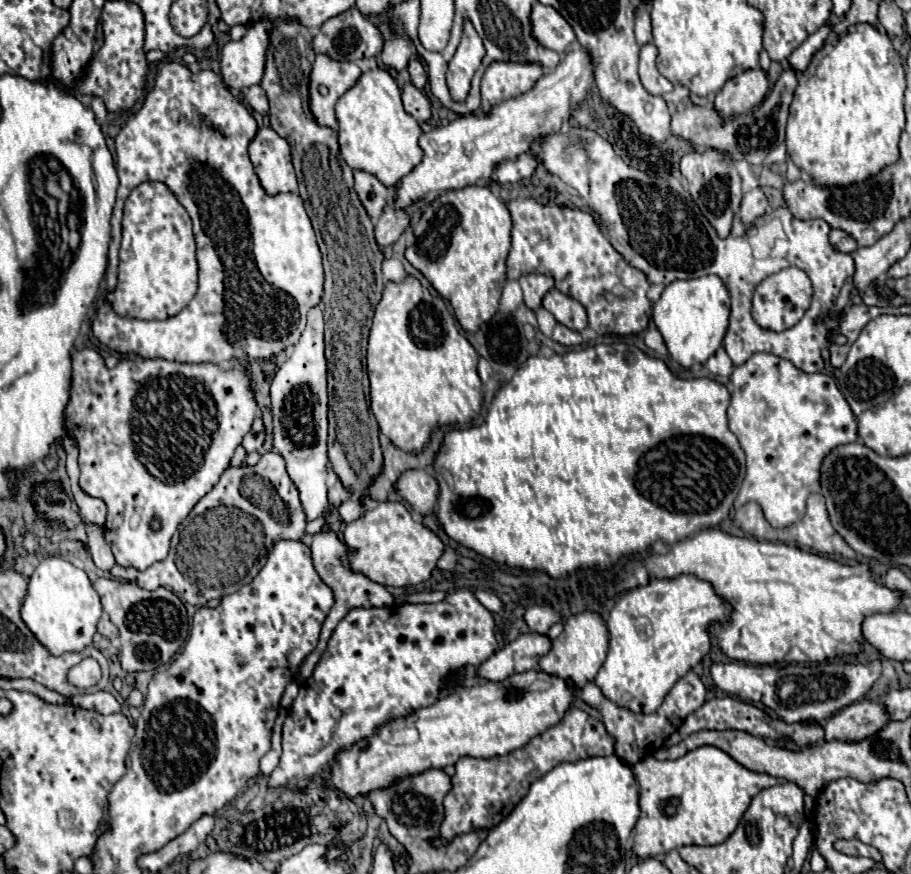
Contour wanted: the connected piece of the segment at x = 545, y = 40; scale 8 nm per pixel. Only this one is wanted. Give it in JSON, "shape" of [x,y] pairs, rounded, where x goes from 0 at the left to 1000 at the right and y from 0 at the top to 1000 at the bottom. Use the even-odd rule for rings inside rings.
{"shape":[[[593,2],[584,9],[584,39],[593,46],[593,50],[613,62],[632,46],[628,30],[606,7],[597,7]]]}

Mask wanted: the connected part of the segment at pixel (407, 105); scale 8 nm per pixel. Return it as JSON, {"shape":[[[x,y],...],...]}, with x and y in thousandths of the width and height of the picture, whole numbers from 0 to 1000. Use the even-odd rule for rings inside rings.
{"shape":[[[446,96],[441,103],[441,117],[443,126],[454,133],[459,140],[468,140],[472,135],[472,117],[463,103],[459,103],[452,96]]]}

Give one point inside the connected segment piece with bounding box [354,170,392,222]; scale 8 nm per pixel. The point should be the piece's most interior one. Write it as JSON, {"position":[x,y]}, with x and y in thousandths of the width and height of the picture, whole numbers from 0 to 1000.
{"position":[406,217]}

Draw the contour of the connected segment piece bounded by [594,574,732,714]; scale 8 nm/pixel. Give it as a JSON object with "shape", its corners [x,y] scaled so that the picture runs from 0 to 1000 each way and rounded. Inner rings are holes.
{"shape":[[[746,657],[742,661],[716,661],[709,670],[700,670],[681,682],[667,705],[670,746],[652,780],[661,794],[696,815],[718,815],[733,787],[760,767],[782,741],[779,714],[799,714],[804,693],[784,677],[782,668],[762,657]],[[698,705],[714,707],[718,725],[711,730],[696,719]]]}

